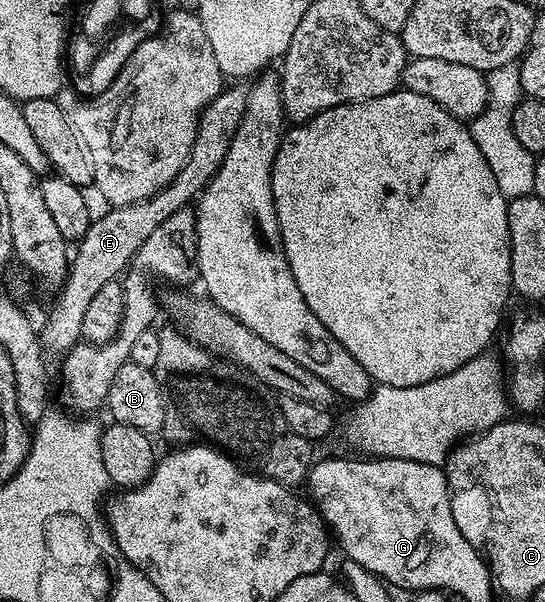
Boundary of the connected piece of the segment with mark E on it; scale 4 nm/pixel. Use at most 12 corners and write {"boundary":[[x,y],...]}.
{"boundary":[[225,86],[204,107],[188,163],[151,199],[97,214],[39,328],[81,342],[86,305],[142,241],[220,171],[248,108]]}

